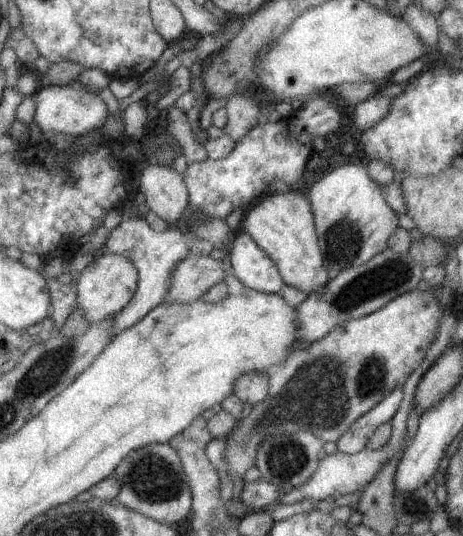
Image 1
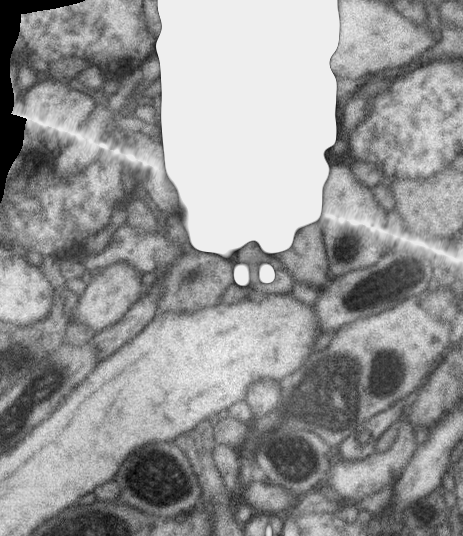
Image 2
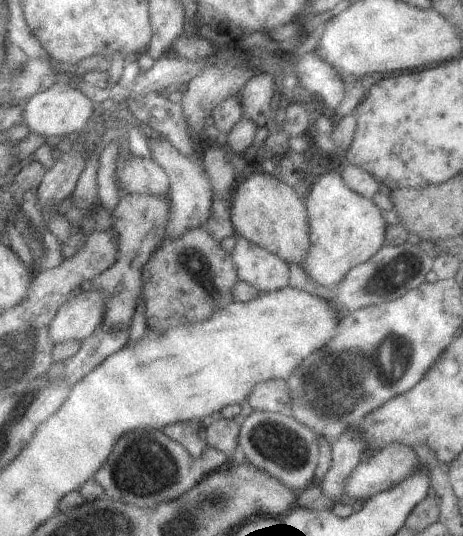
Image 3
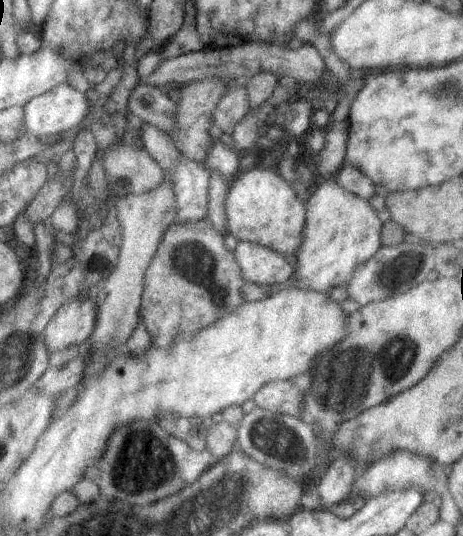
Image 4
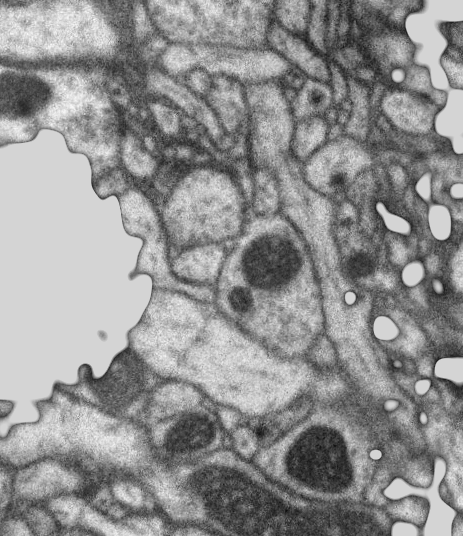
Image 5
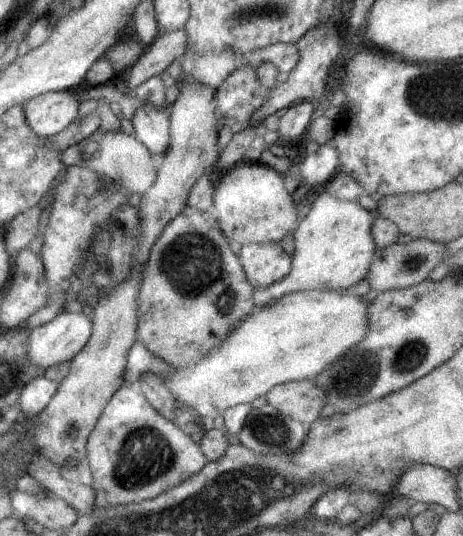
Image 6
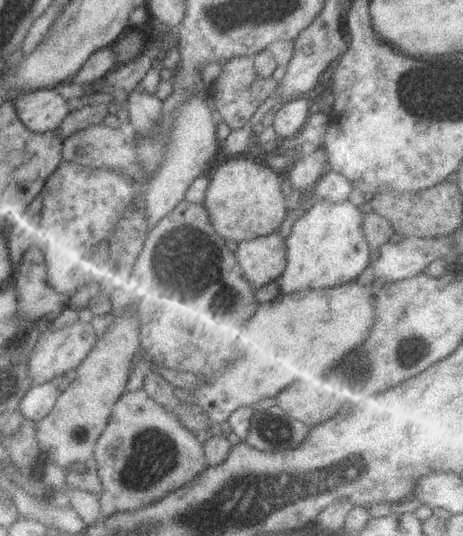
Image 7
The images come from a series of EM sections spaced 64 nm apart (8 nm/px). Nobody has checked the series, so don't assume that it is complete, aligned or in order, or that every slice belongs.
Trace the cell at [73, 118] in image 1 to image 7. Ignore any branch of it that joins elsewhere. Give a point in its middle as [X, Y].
[42, 110]

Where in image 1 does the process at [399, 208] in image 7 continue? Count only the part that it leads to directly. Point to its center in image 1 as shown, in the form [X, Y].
[443, 206]

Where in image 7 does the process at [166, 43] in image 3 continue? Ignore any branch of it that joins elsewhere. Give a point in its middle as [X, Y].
[166, 2]

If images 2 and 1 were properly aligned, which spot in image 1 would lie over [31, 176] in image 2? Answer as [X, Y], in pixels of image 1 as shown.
[24, 174]

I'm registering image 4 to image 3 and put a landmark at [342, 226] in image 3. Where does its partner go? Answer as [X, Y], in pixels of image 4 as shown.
[342, 226]

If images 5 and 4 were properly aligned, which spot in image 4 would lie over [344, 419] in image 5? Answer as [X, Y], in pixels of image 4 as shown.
[118, 419]

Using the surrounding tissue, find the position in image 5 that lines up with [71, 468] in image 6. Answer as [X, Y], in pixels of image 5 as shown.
[391, 468]

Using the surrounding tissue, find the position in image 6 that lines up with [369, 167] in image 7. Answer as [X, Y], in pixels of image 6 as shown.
[374, 170]

